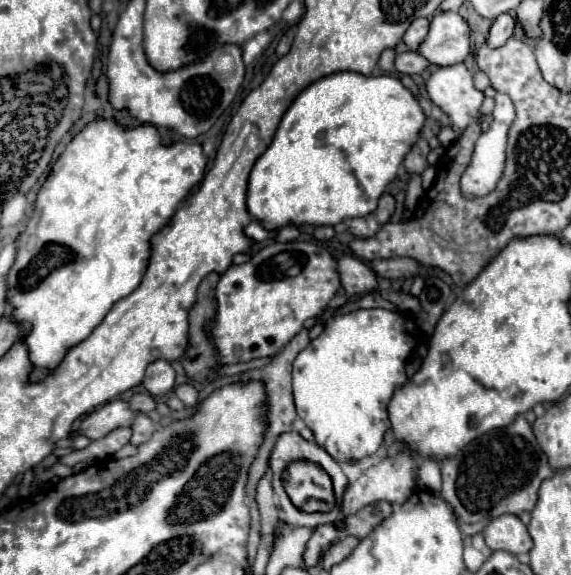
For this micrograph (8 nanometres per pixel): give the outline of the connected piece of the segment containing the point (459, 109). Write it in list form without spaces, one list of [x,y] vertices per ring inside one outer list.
[[[460,63],[446,69],[438,69],[426,83],[430,99],[448,113],[452,121],[452,129],[462,135],[462,131],[480,121],[480,105],[484,101],[484,93],[474,87],[472,73]]]

